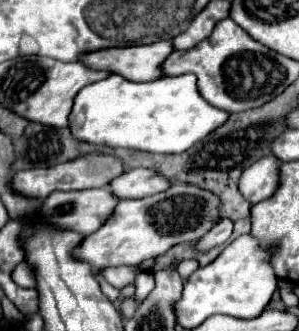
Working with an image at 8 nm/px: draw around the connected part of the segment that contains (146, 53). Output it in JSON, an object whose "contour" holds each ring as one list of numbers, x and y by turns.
{"contour":[[171,40,147,44,147,46,125,46,105,48,81,56,81,62,95,70,109,70,131,78,133,82,151,82,163,76,163,62,175,48]]}

